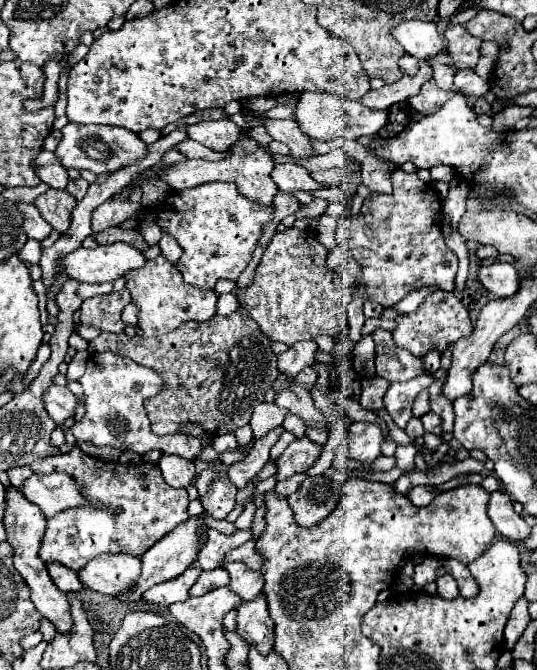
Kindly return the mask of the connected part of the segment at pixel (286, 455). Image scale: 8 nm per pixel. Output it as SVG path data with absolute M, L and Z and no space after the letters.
M307 436L295 438L291 446L277 460L277 478L289 478L297 472L305 472L321 456L323 444L315 444Z

